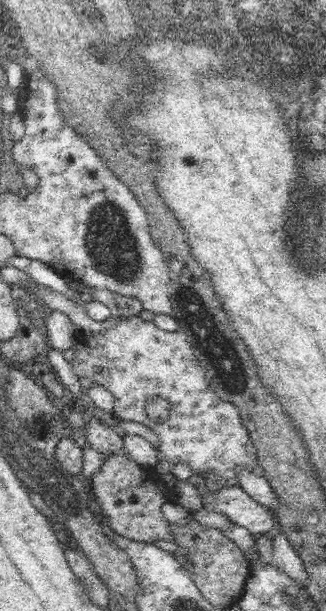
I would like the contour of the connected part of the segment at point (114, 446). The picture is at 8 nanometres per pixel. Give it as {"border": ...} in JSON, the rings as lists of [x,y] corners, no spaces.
{"border":[[[86,413],[86,439],[90,445],[104,458],[108,455],[124,455],[124,440],[112,427],[102,424],[99,420]]]}

